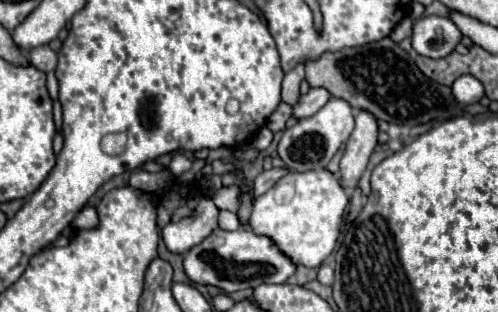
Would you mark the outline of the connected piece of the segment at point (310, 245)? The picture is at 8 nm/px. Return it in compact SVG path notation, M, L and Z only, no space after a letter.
M328 169L288 173L270 191L254 201L250 225L254 233L268 235L294 263L320 267L322 261L334 251L334 245L340 237L348 201L350 199L340 179Z

